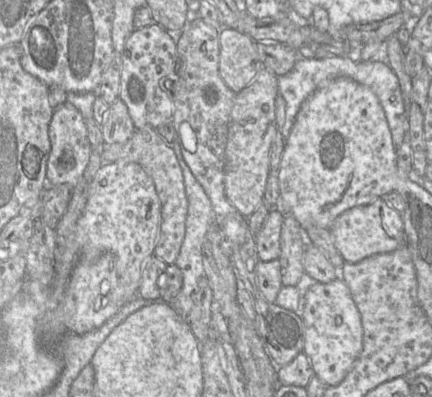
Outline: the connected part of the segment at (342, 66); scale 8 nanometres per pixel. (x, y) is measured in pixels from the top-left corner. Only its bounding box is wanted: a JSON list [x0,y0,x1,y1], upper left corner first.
[278,56,405,148]

